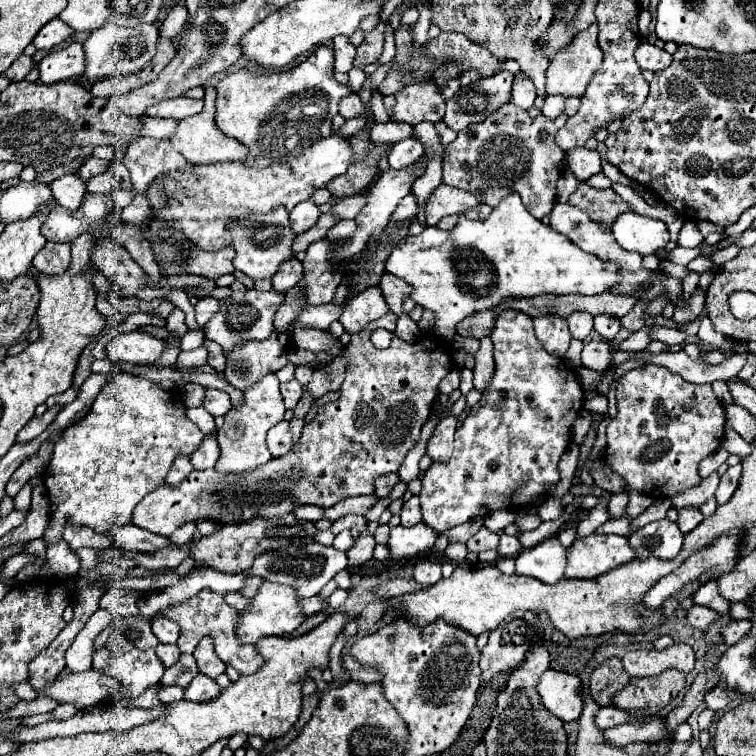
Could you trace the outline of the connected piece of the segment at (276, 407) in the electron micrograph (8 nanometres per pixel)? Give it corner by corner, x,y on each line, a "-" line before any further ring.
275,373
265,375
255,387
251,387
249,391
243,393
245,403
239,411
231,409
225,415
225,423
223,427
217,431
217,441
221,447
221,455
219,461
215,465
215,469
219,473
247,473
253,471
261,465
265,465
271,459
271,453
265,445
265,435
267,431
277,425
279,421
283,421
285,415
285,405
281,399
281,391
279,391
279,379

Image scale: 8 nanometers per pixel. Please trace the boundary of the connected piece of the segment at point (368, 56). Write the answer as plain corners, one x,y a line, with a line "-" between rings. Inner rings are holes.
379,19
377,27
369,33
365,33
363,43
357,47
357,55
355,55
355,67
363,69
369,63
375,63
379,59
379,55
383,53
383,43
385,43
385,29
387,29
387,21

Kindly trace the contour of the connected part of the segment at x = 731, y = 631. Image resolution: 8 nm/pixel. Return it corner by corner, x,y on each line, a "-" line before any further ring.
729,619
723,627
721,627
721,637
725,639
725,645
733,645
737,643
739,639
745,637
745,633
749,631
751,627
751,621
743,619
743,621
735,621
735,619

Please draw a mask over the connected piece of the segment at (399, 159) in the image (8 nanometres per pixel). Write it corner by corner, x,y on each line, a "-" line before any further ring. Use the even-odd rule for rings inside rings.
409,137
405,141
395,143
391,153
389,153
391,169
403,169
403,167
417,163
417,159
421,159
421,151
423,151
421,141
415,137

